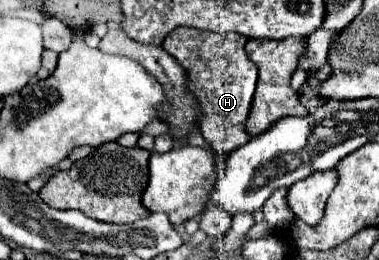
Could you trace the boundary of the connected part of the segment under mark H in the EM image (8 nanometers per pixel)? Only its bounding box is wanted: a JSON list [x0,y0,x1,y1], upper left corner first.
[163,27,257,153]

